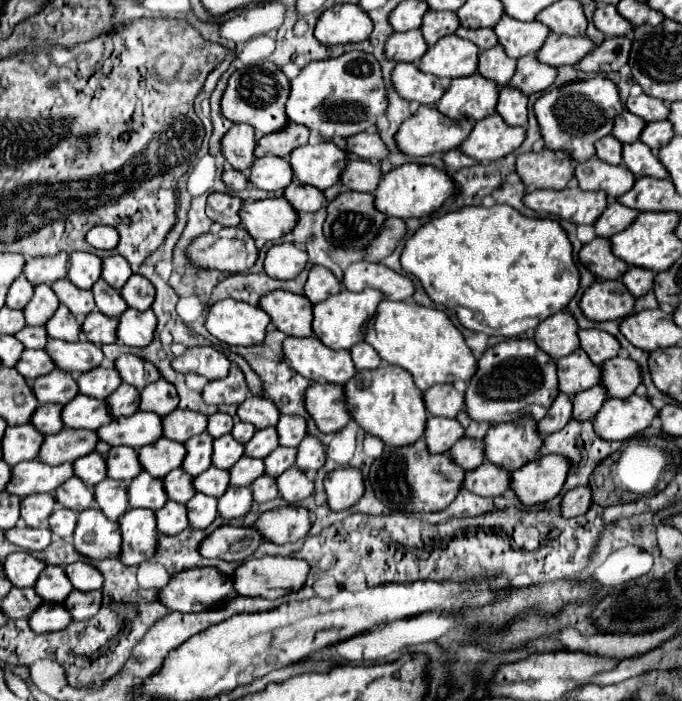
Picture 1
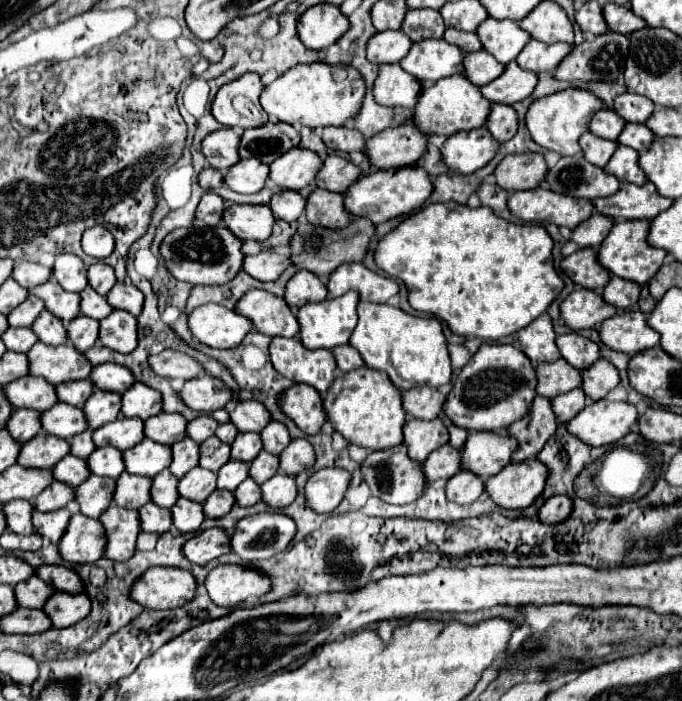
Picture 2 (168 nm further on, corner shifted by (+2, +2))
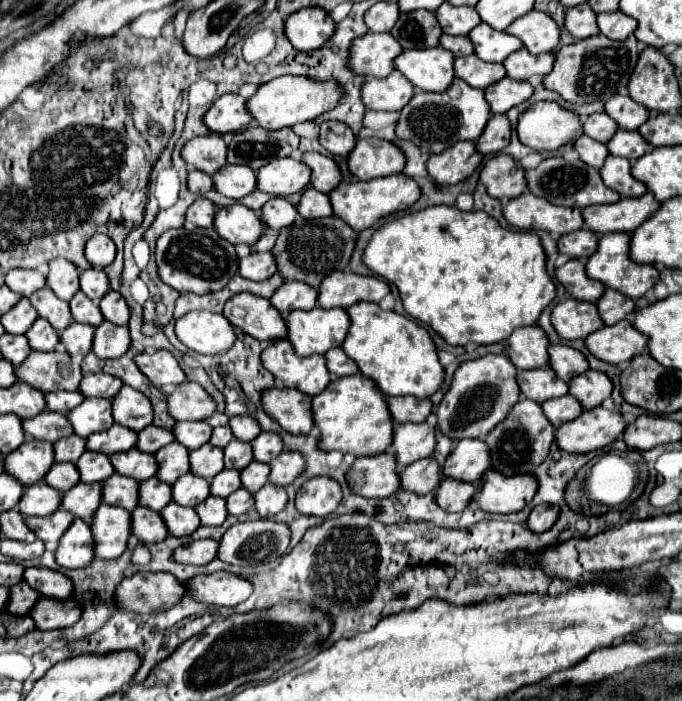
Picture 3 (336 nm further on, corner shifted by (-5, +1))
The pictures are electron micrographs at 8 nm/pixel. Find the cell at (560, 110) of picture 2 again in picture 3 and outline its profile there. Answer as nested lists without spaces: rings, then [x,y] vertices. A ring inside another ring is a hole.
[[[535,102],[529,110],[525,110],[519,116],[517,134],[519,134],[519,140],[525,146],[529,146],[537,152],[541,152],[541,150],[559,150],[561,146],[575,142],[583,134],[583,124],[581,124],[579,114],[575,114],[573,110],[561,108],[557,102]]]

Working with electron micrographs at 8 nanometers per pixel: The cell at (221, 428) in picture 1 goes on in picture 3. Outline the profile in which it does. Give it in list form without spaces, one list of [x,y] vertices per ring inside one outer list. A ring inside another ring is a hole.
[[[195,420],[195,422],[177,422],[173,426],[173,432],[177,434],[177,442],[187,446],[189,450],[197,450],[209,442],[213,428],[205,420]]]

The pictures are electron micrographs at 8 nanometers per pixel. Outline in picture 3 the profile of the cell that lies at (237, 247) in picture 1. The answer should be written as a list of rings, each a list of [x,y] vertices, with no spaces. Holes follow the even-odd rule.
[[[179,228],[167,230],[155,248],[155,258],[159,266],[159,276],[165,284],[175,288],[177,292],[195,292],[195,294],[209,294],[223,290],[227,282],[239,270],[239,258],[235,246],[225,242],[215,228]]]

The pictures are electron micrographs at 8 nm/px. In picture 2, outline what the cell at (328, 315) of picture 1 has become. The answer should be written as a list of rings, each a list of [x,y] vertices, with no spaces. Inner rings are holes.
[[[350,291],[336,299],[324,299],[320,303],[310,303],[298,309],[296,319],[300,325],[300,341],[306,345],[306,349],[332,349],[338,345],[346,345],[350,339],[350,333],[356,325],[356,305],[358,305],[358,293]]]

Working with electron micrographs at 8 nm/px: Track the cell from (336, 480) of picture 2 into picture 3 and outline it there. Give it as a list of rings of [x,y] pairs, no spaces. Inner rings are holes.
[[[317,476],[301,486],[295,498],[295,506],[303,514],[327,518],[337,510],[341,498],[343,498],[343,490],[337,480],[327,476]]]

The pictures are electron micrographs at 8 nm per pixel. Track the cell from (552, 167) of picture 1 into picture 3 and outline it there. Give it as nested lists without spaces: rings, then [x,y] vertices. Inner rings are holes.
[[[507,154],[491,158],[481,170],[481,184],[485,190],[499,200],[511,200],[527,190],[525,168]]]

